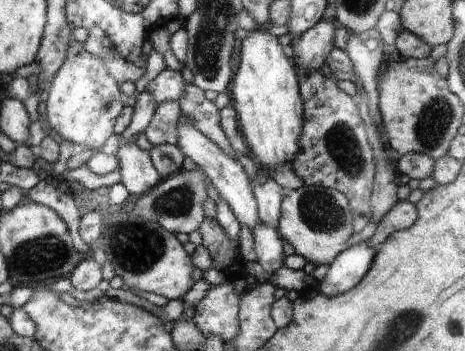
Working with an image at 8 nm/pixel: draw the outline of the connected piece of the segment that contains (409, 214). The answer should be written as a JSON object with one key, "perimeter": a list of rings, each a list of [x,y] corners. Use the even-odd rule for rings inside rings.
{"perimeter":[[[399,200],[378,222],[375,235],[369,239],[370,245],[378,246],[384,243],[394,231],[404,231],[412,227],[416,219],[418,219],[416,206],[408,200]]]}

